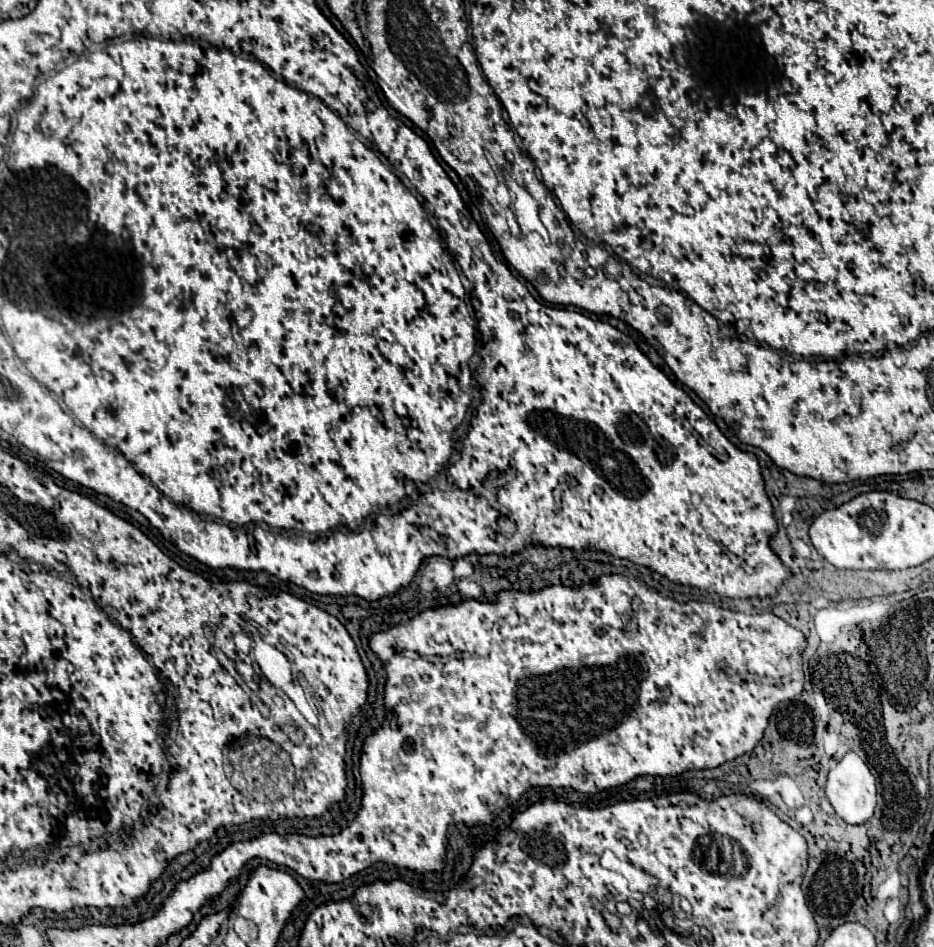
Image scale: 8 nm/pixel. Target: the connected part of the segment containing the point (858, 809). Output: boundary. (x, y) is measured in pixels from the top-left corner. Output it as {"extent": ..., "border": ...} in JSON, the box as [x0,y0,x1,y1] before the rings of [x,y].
{"extent":[826,753,876,825],"border":[[[846,753],[840,763],[836,763],[828,773],[826,783],[826,795],[834,811],[848,823],[848,825],[864,825],[872,819],[874,807],[876,807],[876,785],[874,777],[866,763],[856,753]]]}

